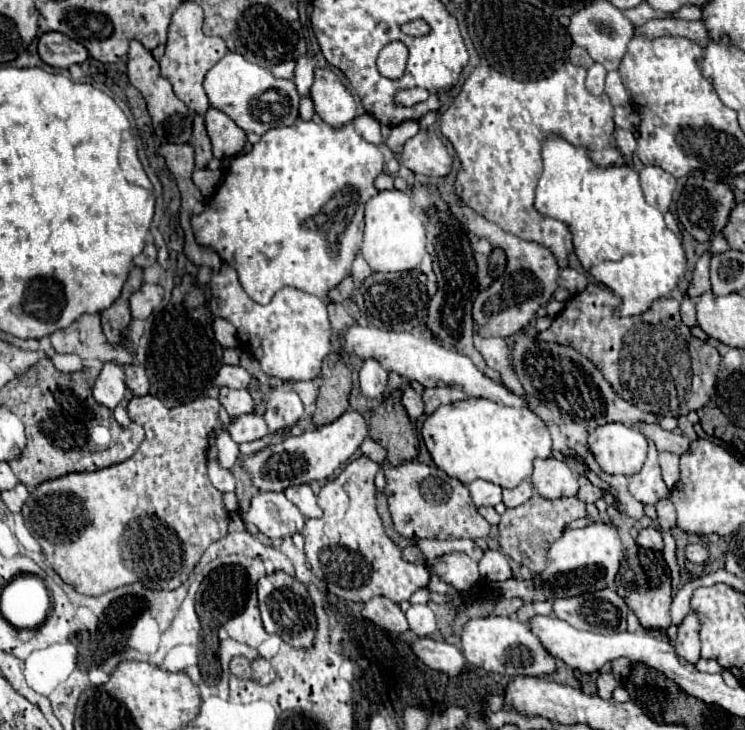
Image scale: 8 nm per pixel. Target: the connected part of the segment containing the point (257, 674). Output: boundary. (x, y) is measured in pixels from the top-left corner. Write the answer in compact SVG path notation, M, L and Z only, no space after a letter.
M261 656L255 658L253 660L253 680L261 682L261 684L269 684L269 682L273 682L273 678L275 678L275 672L273 672L269 660L265 660Z

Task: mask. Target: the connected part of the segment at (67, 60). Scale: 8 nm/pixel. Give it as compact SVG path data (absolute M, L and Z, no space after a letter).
M45 32L39 38L39 56L53 68L69 68L87 60L87 50L61 32Z

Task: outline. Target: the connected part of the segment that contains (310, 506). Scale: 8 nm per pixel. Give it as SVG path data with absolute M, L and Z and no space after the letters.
M309 484L289 486L285 490L285 494L303 512L305 518L319 518L319 514L323 514L321 508L317 506L317 498L315 498L315 494L313 494L313 490L311 490Z

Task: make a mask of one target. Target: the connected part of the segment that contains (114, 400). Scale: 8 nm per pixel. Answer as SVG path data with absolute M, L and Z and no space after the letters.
M105 362L101 374L95 380L93 386L93 398L107 406L107 408L115 408L117 404L121 404L125 394L125 370L123 366L119 366L117 362Z

